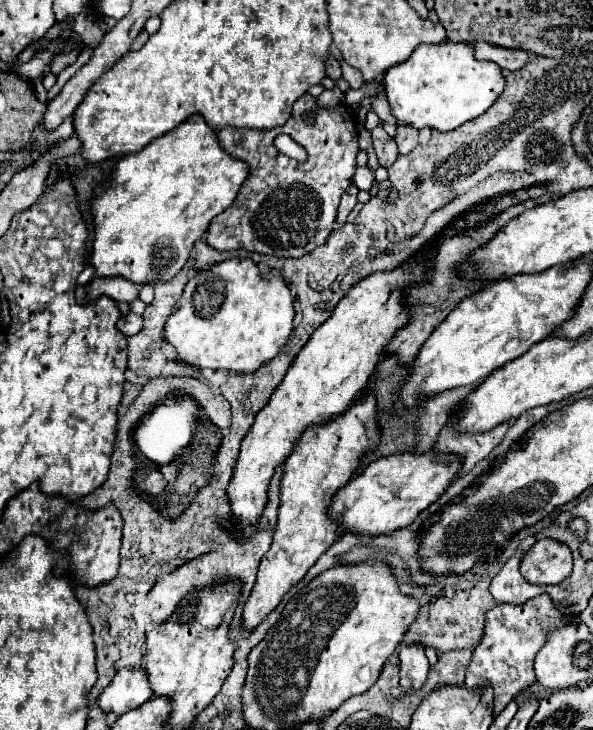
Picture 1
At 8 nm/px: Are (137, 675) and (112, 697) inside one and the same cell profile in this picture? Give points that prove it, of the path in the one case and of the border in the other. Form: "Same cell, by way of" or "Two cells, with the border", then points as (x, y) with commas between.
Same cell, by way of (128, 694)

